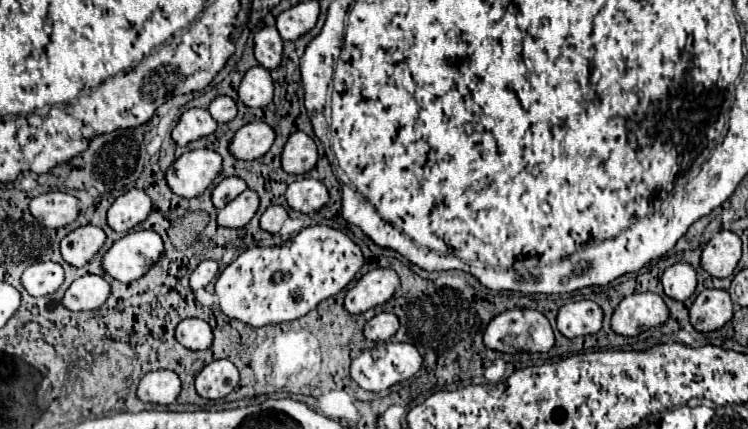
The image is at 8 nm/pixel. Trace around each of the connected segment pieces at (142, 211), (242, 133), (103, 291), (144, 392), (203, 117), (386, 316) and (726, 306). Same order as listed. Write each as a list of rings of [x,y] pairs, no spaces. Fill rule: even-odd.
[[[130,190],[114,200],[108,210],[108,226],[116,232],[126,232],[138,226],[152,212],[152,202],[144,190]]]
[[[250,122],[238,130],[230,144],[230,152],[240,160],[262,158],[274,144],[276,132],[266,122]]]
[[[86,274],[70,284],[64,296],[64,306],[74,312],[84,312],[84,310],[96,310],[100,308],[110,296],[110,284],[102,276]]]
[[[172,370],[148,372],[138,384],[138,398],[150,404],[172,404],[180,394],[180,378]]]
[[[190,108],[182,114],[180,122],[172,130],[172,138],[178,146],[186,146],[192,140],[210,136],[218,128],[218,122],[204,108]]]
[[[380,312],[364,326],[364,336],[374,342],[390,340],[398,330],[398,318],[392,312]]]
[[[704,290],[690,306],[690,324],[698,332],[720,330],[732,320],[732,300],[726,290]]]

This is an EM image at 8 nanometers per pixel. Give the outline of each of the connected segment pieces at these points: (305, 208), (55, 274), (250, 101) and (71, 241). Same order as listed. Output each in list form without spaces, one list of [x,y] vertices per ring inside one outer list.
[[[300,178],[292,182],[286,190],[286,200],[292,210],[302,214],[314,214],[328,202],[328,190],[320,180]]]
[[[38,262],[24,270],[22,284],[32,296],[54,294],[64,282],[64,270],[58,262]]]
[[[262,66],[250,68],[246,72],[246,76],[242,78],[242,84],[238,88],[238,96],[250,108],[268,106],[274,96],[274,82],[272,82],[270,72]]]
[[[90,224],[80,226],[60,242],[62,258],[72,266],[84,266],[98,254],[104,242],[106,242],[106,234],[102,228]]]

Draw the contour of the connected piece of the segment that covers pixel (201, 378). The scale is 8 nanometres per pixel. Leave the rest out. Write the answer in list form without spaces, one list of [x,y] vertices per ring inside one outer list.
[[[214,360],[196,376],[196,392],[202,398],[224,398],[238,386],[238,370],[230,360]]]

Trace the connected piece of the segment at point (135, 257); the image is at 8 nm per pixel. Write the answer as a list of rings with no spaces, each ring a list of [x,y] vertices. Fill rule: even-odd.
[[[152,230],[130,232],[104,254],[104,270],[120,282],[134,282],[158,262],[162,250],[164,242],[160,234]]]

